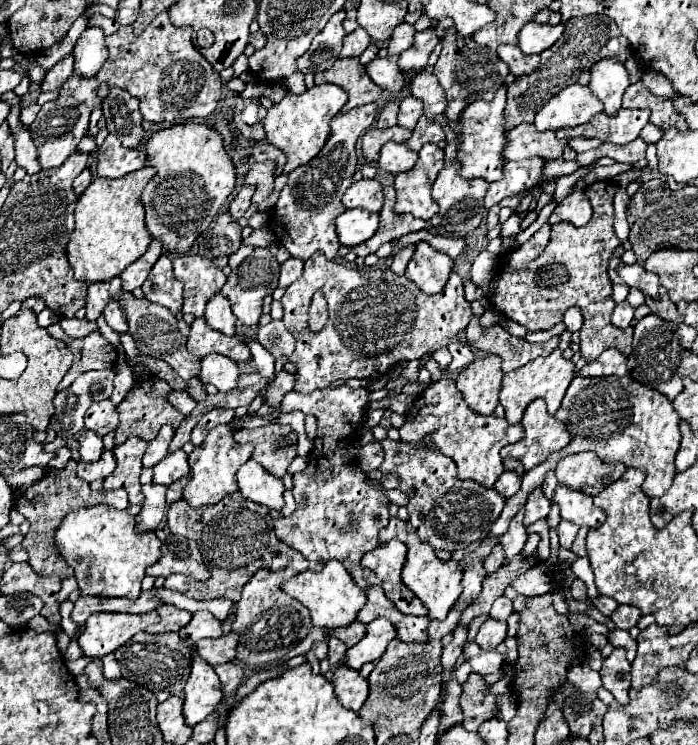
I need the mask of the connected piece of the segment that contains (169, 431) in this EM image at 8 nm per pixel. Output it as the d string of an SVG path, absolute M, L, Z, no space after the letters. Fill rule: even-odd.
M166 425L160 429L156 439L150 441L148 451L144 453L144 459L142 459L144 467L154 467L158 461L162 461L162 457L168 453L168 443L172 441L172 437L174 437L174 427Z

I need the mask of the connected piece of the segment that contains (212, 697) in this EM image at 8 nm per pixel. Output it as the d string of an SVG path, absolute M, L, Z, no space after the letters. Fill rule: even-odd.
M192 649L192 651L194 651L192 673L184 687L184 693L186 693L184 717L190 727L204 721L224 697L224 693L218 685L218 675L214 673L214 667L210 663L206 663L196 653L196 649Z

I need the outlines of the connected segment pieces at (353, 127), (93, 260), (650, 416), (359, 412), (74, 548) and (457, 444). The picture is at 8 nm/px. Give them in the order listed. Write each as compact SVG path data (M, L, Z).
M366 103L350 109L348 113L336 115L330 123L330 141L326 141L322 153L314 157L310 165L298 167L288 175L288 185L282 189L280 199L274 207L272 231L292 257L306 261L316 251L322 251L330 261L336 259L340 247L336 235L336 217L346 209L342 205L342 195L352 185L352 175L356 171L356 141L368 127L374 125L376 115L376 103Z
M142 167L140 171L128 173L120 179L96 177L92 185L78 197L74 211L76 225L70 233L70 243L66 249L78 281L110 281L146 253L152 237L144 225L144 205L140 201L140 193L154 175L154 167Z
M576 375L564 395L560 409L556 411L556 419L564 421L568 433L572 435L572 441L562 451L564 457L570 453L578 453L578 451L592 451L598 457L602 457L604 461L618 461L618 463L624 463L626 467L640 467L646 471L644 493L648 497L662 497L670 489L670 485L676 477L674 459L676 459L676 453L680 447L680 431L678 431L680 417L666 395L662 395L656 389L650 389L646 385L640 385L630 375L602 377L602 379L600 377L586 379L586 377Z
M348 385L318 389L308 395L290 391L284 395L280 407L282 413L302 411L314 415L318 419L318 439L314 439L308 455L308 467L294 475L292 491L298 507L290 517L274 521L274 533L282 543L300 551L310 561L310 571L322 571L330 559L338 559L354 581L362 577L362 555L380 545L378 533L390 521L390 499L370 483L368 475L348 453L352 439L360 437L370 405L368 395L370 389L350 389Z
M108 505L70 511L58 527L56 547L74 569L80 593L90 597L138 599L146 567L162 557L162 541L154 533L138 533L134 517L128 511L116 511Z
M442 379L432 383L416 397L414 405L406 413L406 423L400 427L400 437L412 445L430 443L432 449L438 449L456 461L460 479L470 479L490 489L504 471L500 449L508 443L520 441L524 437L524 427L520 423L512 425L506 419L498 419L494 415L486 417L472 413L464 405L454 381Z

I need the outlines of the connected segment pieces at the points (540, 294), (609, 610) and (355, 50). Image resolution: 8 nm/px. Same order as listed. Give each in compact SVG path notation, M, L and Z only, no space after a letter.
M600 181L586 189L586 195L594 207L594 215L588 225L576 227L568 221L552 225L552 237L534 261L528 263L526 269L520 271L506 271L503 269L509 262L510 252L498 259L502 270L494 293L490 297L492 305L508 319L524 325L530 331L546 331L552 329L558 321L562 321L564 313L570 307L578 307L584 315L582 325L582 341L580 351L584 359L594 359L602 351L616 347L626 357L632 351L632 327L622 331L610 323L610 315L616 307L612 299L612 283L608 279L608 259L614 249L620 245L614 233L614 195L616 183L614 181Z
M598 597L596 601L592 601L598 609L600 609L600 613L604 615L604 617L610 617L614 611L616 611L616 607L618 607L618 603L614 601L614 599L608 599L608 597Z
M358 27L356 31L344 37L344 47L340 57L360 57L360 53L370 45L370 41L372 41L370 35L362 27Z

